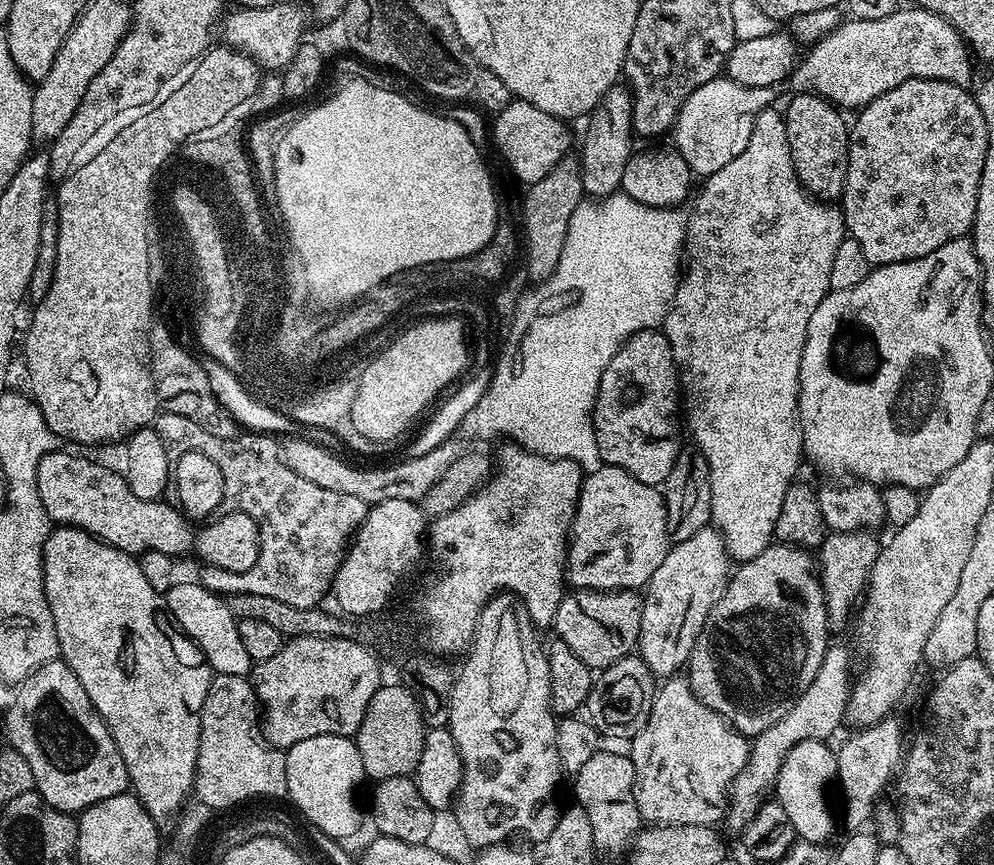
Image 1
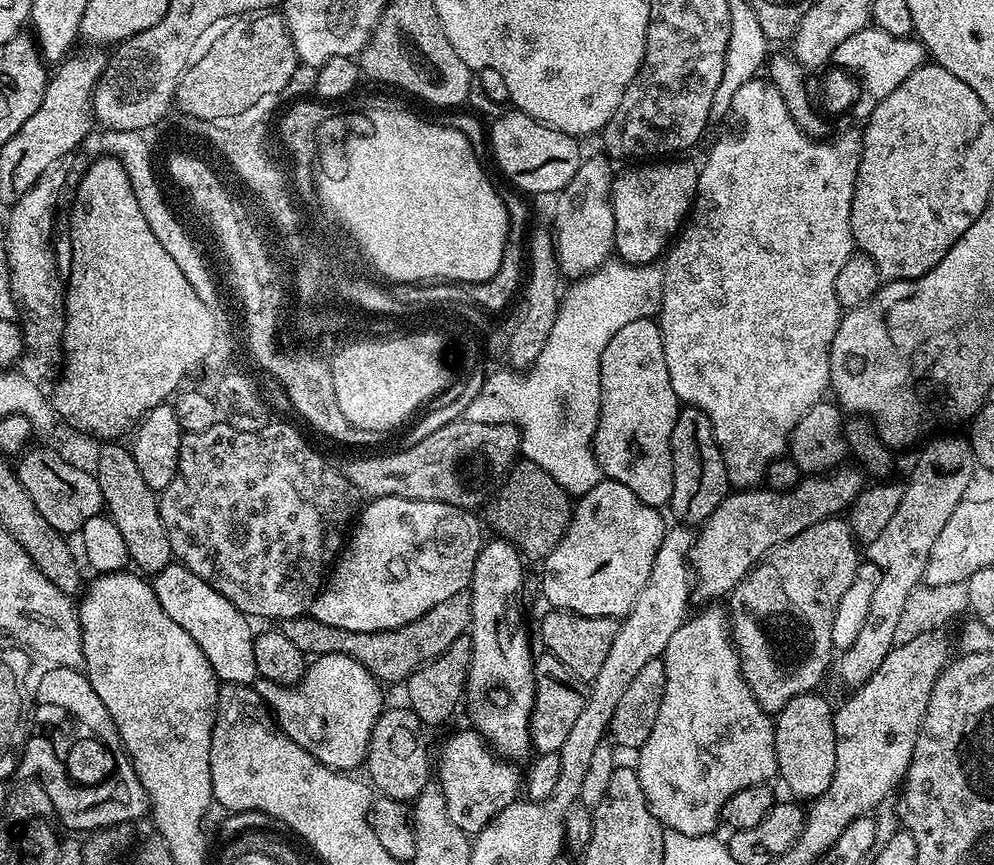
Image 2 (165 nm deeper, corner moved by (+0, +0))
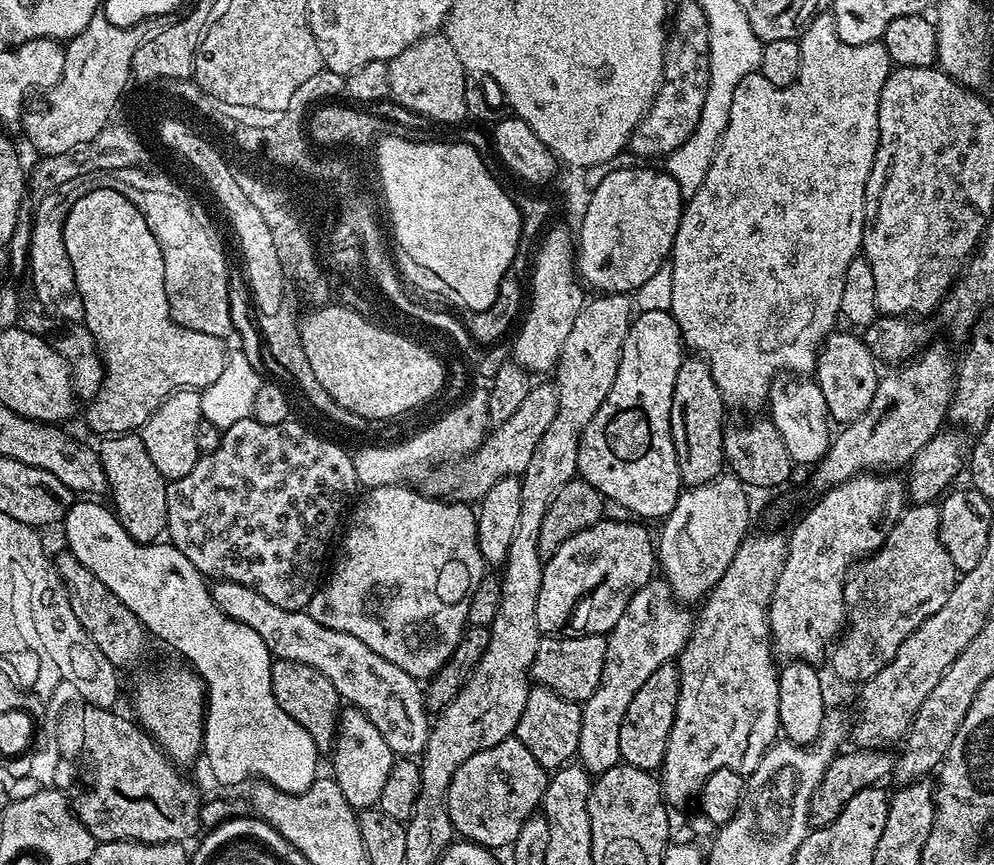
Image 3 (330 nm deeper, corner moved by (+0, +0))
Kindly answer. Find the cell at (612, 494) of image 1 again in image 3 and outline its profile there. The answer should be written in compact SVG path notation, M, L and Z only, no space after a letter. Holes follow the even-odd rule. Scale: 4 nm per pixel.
M632 518L628 521L610 521L602 519L594 526L582 530L570 538L566 538L566 542L562 542L562 546L558 546L556 553L554 553L553 556L547 557L544 565L544 573L542 574L542 590L538 590L538 606L536 607L538 626L540 627L541 633L563 634L565 636L604 636L612 631L612 628L618 622L618 618L622 618L622 614L626 610L630 598L643 584L646 584L649 580L653 579L654 569L658 564L658 556L654 551L653 537L651 540L651 538L648 537L647 530L643 527L647 528L643 523L637 522Z

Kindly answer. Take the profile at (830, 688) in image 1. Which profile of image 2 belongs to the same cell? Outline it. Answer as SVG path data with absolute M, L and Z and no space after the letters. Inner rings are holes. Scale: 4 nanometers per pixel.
M963 435L930 441L906 479L902 502L894 518L890 518L889 525L878 538L867 541L866 560L880 571L880 581L868 600L865 624L857 630L856 641L841 656L839 653L834 664L834 672L836 668L841 682L849 684L849 689L855 690L865 684L870 674L882 666L882 658L890 654L894 647L894 630L901 620L906 600L923 581L930 550L934 550L934 542L938 534L942 534L942 526L946 526L950 514L954 514L960 501L969 495L968 487L975 472L978 472L978 465Z

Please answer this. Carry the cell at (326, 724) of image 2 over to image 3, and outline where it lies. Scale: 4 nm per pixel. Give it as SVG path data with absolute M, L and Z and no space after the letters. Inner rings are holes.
M351 706L341 711L336 733L336 743L330 753L332 772L336 784L342 790L346 802L354 809L375 808L382 798L382 788L390 775L394 763L394 753L386 746L386 738L378 734L374 722L362 714L362 710Z

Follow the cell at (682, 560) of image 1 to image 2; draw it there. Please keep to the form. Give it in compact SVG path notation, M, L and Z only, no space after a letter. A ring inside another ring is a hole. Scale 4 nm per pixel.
M837 467L827 474L812 474L801 479L788 492L773 492L764 486L756 486L751 490L729 491L727 498L720 503L718 510L710 514L710 518L699 525L692 541L690 563L694 573L694 592L697 597L712 600L715 596L727 597L742 582L744 577L779 544L785 544L790 538L802 534L810 526L823 520L839 517L843 510L851 509L858 494L866 486L866 476L859 467Z

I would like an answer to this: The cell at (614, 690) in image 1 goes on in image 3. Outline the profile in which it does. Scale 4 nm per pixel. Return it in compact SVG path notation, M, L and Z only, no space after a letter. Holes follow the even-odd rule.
M675 663L663 664L642 682L638 694L630 701L626 718L622 718L622 730L618 730L618 750L625 764L655 773L664 760L666 742L674 726L674 714L678 706L680 669Z

